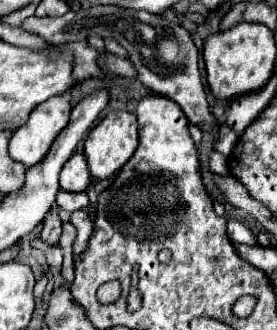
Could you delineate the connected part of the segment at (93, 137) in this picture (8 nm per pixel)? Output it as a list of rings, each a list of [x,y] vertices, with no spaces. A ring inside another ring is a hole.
[[[112,110],[106,114],[106,118],[90,130],[90,134],[84,140],[84,154],[88,160],[90,174],[98,180],[104,180],[112,176],[116,170],[120,170],[134,154],[138,146],[138,122],[136,114],[126,110]]]

